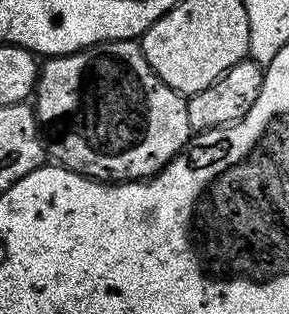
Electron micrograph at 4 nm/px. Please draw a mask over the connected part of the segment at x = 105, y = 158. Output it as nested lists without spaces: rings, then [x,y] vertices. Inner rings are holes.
[[[136,41],[102,42],[99,46],[90,46],[88,49],[77,50],[74,54],[50,57],[46,62],[49,63],[46,66],[44,63],[39,70],[37,89],[35,91],[35,99],[37,98],[37,102],[35,101],[35,117],[47,135],[47,150],[54,163],[65,166],[77,174],[83,174],[87,178],[112,180],[114,183],[130,180],[148,180],[153,175],[160,174],[163,167],[172,158],[177,157],[178,154],[186,149],[187,143],[190,141],[188,138],[191,137],[189,121],[187,120],[187,101],[176,90],[173,90],[167,84],[163,84],[163,80],[159,80],[159,76],[151,68],[151,64],[147,64],[140,45]],[[89,62],[93,62],[93,87],[90,90],[88,78]]]

